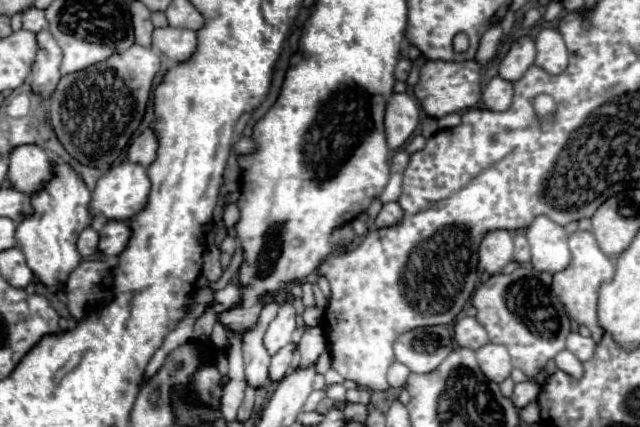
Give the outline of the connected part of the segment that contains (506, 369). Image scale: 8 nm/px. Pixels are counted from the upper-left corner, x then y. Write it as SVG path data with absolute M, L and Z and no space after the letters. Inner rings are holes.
M488 343L476 351L476 359L480 363L482 373L494 383L502 383L512 373L512 361L504 345Z

